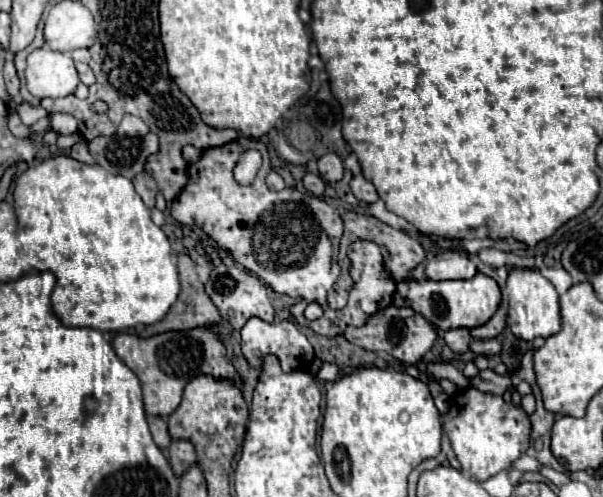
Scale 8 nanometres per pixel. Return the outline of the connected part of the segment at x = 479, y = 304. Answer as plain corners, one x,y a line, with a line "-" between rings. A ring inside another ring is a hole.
477,272
469,280
445,280
445,282
433,282
433,280
423,280
423,282
399,282
397,284
399,294
403,296
405,304
419,312
425,320
429,320
433,326
439,330
451,330
451,328
477,328
483,326
499,308
501,304
501,290
497,282
491,276
485,276

